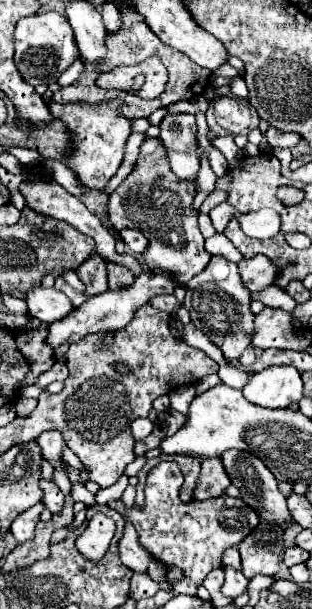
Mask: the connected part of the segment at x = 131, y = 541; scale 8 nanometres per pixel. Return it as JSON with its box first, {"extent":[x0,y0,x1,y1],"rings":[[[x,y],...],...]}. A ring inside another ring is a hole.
{"extent":[121,523,151,573],"rings":[[[131,523],[125,525],[125,535],[121,539],[121,561],[127,565],[127,569],[135,571],[135,573],[145,573],[147,565],[151,561],[151,555],[137,545],[137,533],[135,527]]]}

